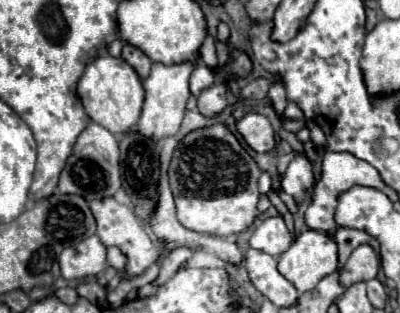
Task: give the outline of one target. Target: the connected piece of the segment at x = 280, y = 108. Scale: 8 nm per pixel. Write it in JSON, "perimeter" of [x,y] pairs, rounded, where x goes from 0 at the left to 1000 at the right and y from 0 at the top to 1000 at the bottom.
{"perimeter":[[[685,262],[685,268],[680,268],[680,281],[675,281],[675,294],[670,294],[670,313],[680,319],[680,332],[685,332],[685,351],[690,351],[695,377],[715,383],[715,371],[710,371],[710,345],[715,345],[720,319],[715,319],[715,294],[710,294],[705,262]]]}

